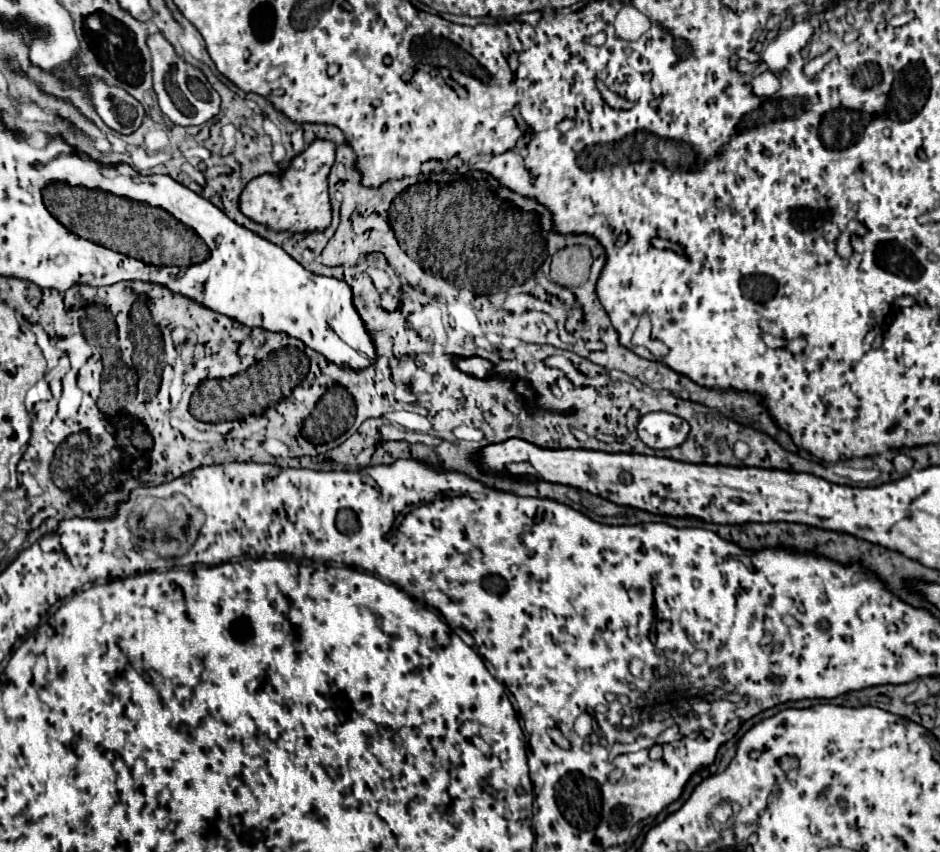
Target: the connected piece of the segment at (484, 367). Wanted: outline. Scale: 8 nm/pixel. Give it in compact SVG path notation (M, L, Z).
M458 358L458 360L454 360L456 362L456 366L462 370L462 372L466 372L466 374L472 374L472 376L476 376L476 378L486 378L486 376L490 376L490 362L486 362L486 360L482 360L482 358Z

